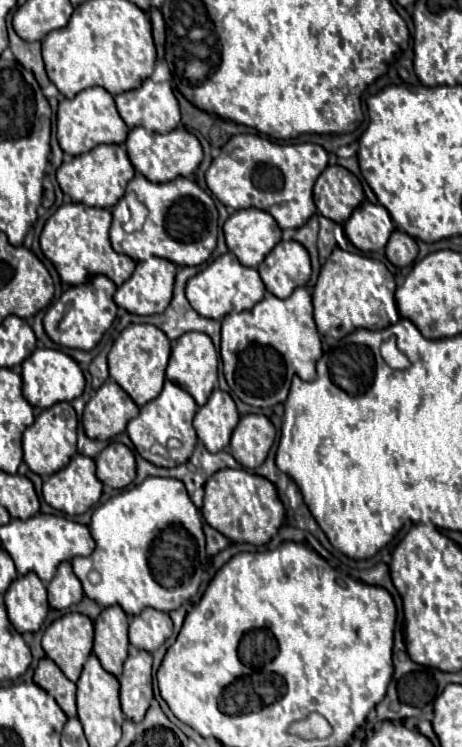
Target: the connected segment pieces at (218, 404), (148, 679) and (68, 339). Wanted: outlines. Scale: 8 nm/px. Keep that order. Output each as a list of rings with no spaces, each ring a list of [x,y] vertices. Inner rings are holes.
[[[214,389],[206,405],[198,409],[194,417],[194,429],[198,439],[210,453],[218,453],[228,447],[230,435],[238,425],[238,411],[232,397],[220,389]]]
[[[132,649],[124,661],[124,673],[120,683],[120,705],[124,715],[138,723],[144,719],[152,701],[152,655]]]
[[[96,275],[94,279],[90,279],[84,285],[78,287],[70,287],[68,291],[62,293],[62,297],[52,303],[44,315],[44,331],[46,335],[62,347],[70,347],[70,349],[82,349],[82,351],[90,351],[100,339],[102,335],[110,329],[114,317],[116,317],[116,303],[112,299],[116,291],[116,285],[104,277],[104,275]]]

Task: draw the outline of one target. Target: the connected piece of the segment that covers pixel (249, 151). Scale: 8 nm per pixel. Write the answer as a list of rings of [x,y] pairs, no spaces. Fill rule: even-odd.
[[[236,135],[220,149],[220,155],[212,161],[210,169],[206,171],[206,185],[208,189],[222,201],[226,207],[232,209],[248,209],[256,207],[270,213],[280,229],[298,229],[306,225],[306,221],[316,213],[316,205],[312,201],[312,187],[318,175],[328,165],[328,153],[316,143],[274,143],[270,139],[262,139],[258,135]]]

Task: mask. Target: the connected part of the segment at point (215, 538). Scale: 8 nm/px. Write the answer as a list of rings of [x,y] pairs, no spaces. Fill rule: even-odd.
[[[204,525],[204,535],[206,535],[206,553],[208,555],[216,555],[218,551],[222,551],[230,541],[216,529],[212,529],[210,525]]]

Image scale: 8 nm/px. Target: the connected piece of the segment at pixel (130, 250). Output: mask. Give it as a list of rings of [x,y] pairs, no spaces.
[[[140,173],[128,183],[140,203],[146,205],[148,217],[140,231],[126,233],[122,229],[122,213],[112,213],[110,241],[116,253],[124,253],[134,261],[144,261],[152,255],[168,259],[176,265],[202,265],[212,251],[216,249],[216,231],[218,231],[218,211],[212,197],[202,191],[192,179],[178,177],[168,183],[150,183]]]

